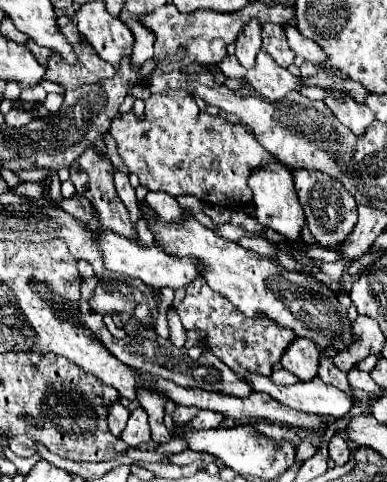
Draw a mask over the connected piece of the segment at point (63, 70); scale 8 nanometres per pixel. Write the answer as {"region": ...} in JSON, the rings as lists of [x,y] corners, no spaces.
{"region":[[[67,24],[63,28],[63,34],[73,44],[73,48],[75,48],[75,52],[79,56],[79,62],[75,66],[71,66],[59,54],[51,54],[49,68],[47,68],[47,74],[45,74],[47,80],[57,82],[67,90],[73,90],[73,88],[79,88],[79,86],[87,84],[87,82],[97,84],[103,78],[111,78],[115,74],[115,68],[109,62],[101,60],[91,44],[83,44],[83,46],[77,44],[77,38],[81,34],[75,30],[73,24]]]}

